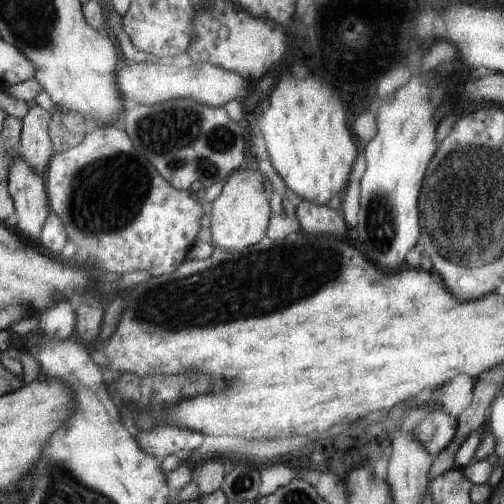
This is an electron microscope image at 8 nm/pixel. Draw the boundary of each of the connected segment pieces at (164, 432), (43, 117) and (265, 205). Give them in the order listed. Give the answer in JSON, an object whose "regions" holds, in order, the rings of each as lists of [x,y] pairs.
{"regions":[[[[156,424],[151,426],[150,430],[130,427],[133,437],[138,442],[138,446],[151,454],[154,458],[162,460],[170,454],[176,455],[180,450],[192,453],[196,448],[202,446],[204,436],[200,432],[176,428],[172,424]]],[[[38,104],[22,119],[19,154],[42,177],[46,176],[50,158],[55,153],[48,134],[50,119],[50,113]]],[[[253,169],[236,170],[226,178],[220,195],[212,202],[212,225],[209,228],[211,244],[214,249],[244,250],[266,237],[270,217],[270,204],[264,190],[262,173]]]]}

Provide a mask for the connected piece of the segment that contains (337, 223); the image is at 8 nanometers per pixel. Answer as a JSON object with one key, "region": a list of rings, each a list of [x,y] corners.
{"region":[[[302,200],[296,210],[301,232],[309,235],[342,236],[346,232],[344,218],[326,205],[316,206]]]}

